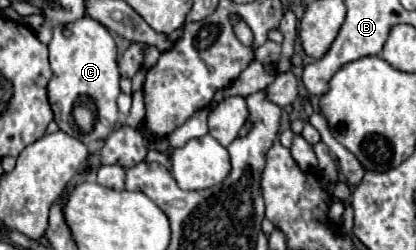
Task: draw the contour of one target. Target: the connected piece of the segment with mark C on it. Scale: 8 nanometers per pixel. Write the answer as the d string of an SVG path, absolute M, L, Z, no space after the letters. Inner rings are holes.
M84 16L72 24L56 26L54 36L48 44L50 48L50 66L54 70L54 76L48 84L48 98L54 110L54 120L58 122L60 130L68 132L70 136L80 138L84 144L90 144L94 140L106 138L118 120L118 108L116 98L120 94L118 80L118 64L116 64L116 42L110 36L110 32L90 16ZM80 98L90 98L90 106L94 106L94 124L90 132L82 132L72 118L74 104L80 102Z

